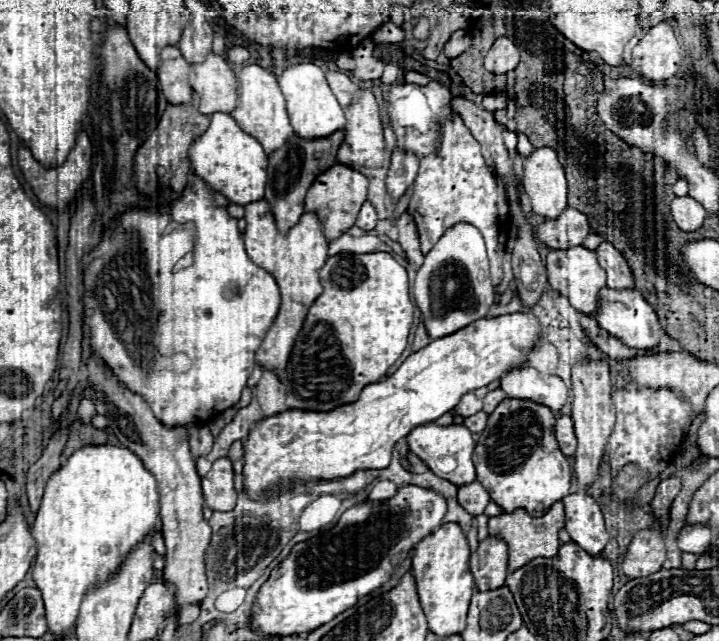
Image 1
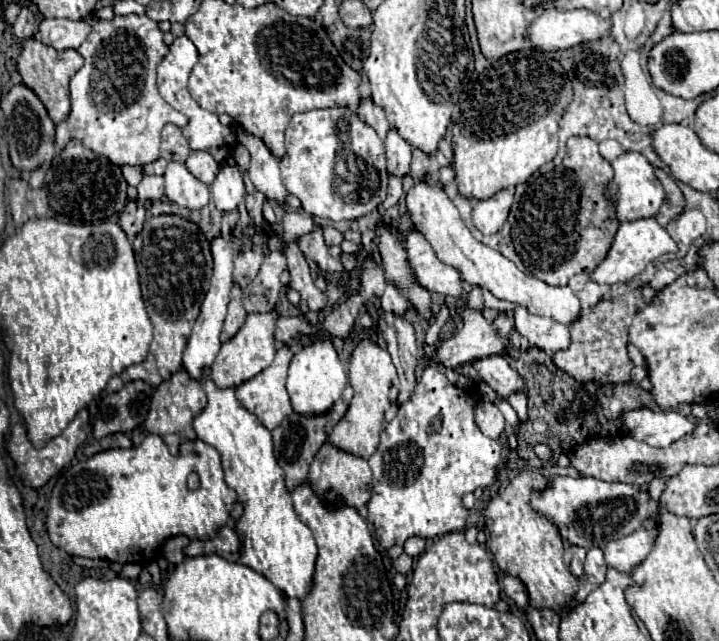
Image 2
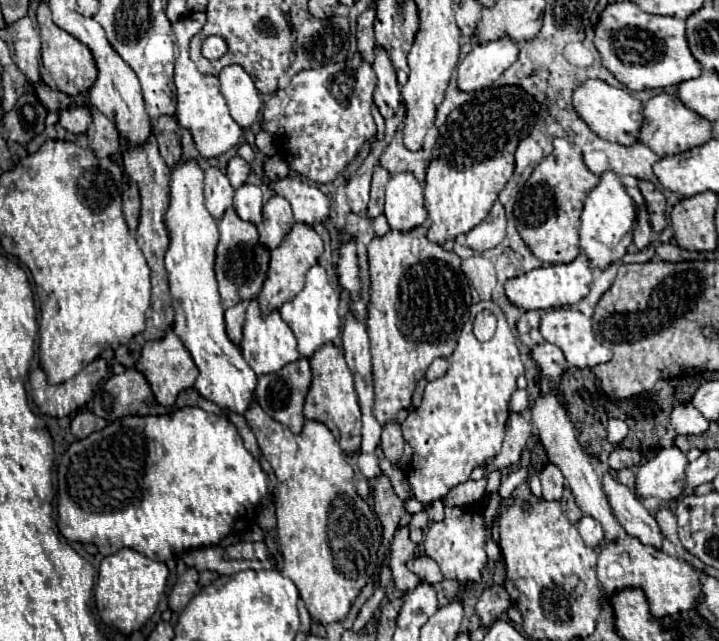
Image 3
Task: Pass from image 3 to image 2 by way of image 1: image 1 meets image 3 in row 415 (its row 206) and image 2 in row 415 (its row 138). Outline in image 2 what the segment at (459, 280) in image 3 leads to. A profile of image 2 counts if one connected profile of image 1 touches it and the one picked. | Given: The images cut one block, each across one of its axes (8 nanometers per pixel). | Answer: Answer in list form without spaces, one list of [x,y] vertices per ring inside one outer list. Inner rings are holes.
[[[368,336],[360,340],[350,356],[350,386],[354,390],[354,398],[330,434],[330,442],[354,456],[360,458],[370,458],[374,450],[378,448],[380,442],[380,432],[382,432],[382,422],[384,422],[384,412],[390,408],[394,396],[390,398],[392,390],[392,380],[396,378],[396,368],[390,360],[390,354],[386,348],[382,348],[376,338]]]

